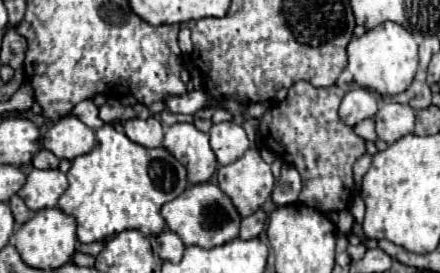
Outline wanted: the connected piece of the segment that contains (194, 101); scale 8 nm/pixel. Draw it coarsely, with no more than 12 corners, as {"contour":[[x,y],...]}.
{"contour":[[204,91],[166,97],[170,113],[196,113],[208,103]]}

